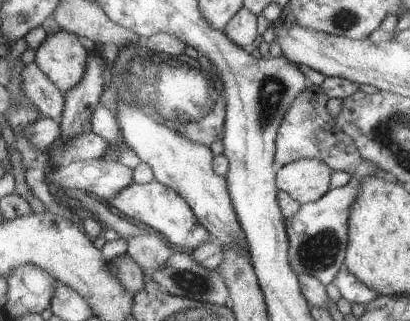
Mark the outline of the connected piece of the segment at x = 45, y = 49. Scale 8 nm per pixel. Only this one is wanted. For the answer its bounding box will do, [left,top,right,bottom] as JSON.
[34,28,88,93]

